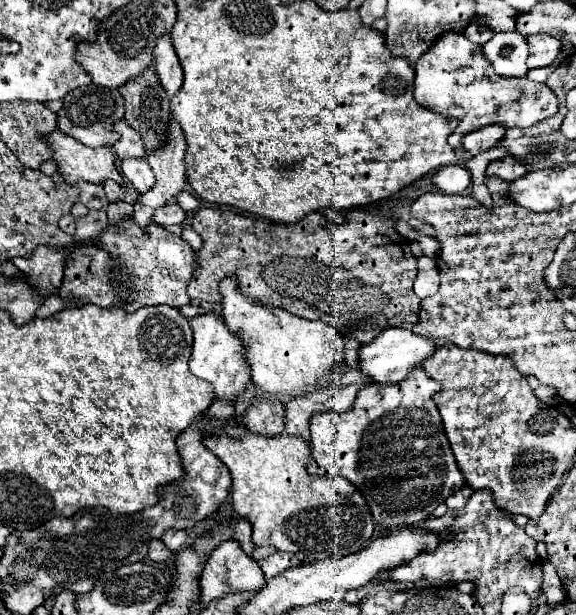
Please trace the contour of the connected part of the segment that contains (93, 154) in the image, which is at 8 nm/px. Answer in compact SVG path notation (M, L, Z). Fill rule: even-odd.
M60 130L50 132L46 136L46 144L50 146L52 160L56 162L58 172L66 182L76 184L80 180L86 180L92 184L102 184L104 180L112 178L118 184L124 184L114 166L114 154L110 148L84 146L82 142L68 134L62 134Z

